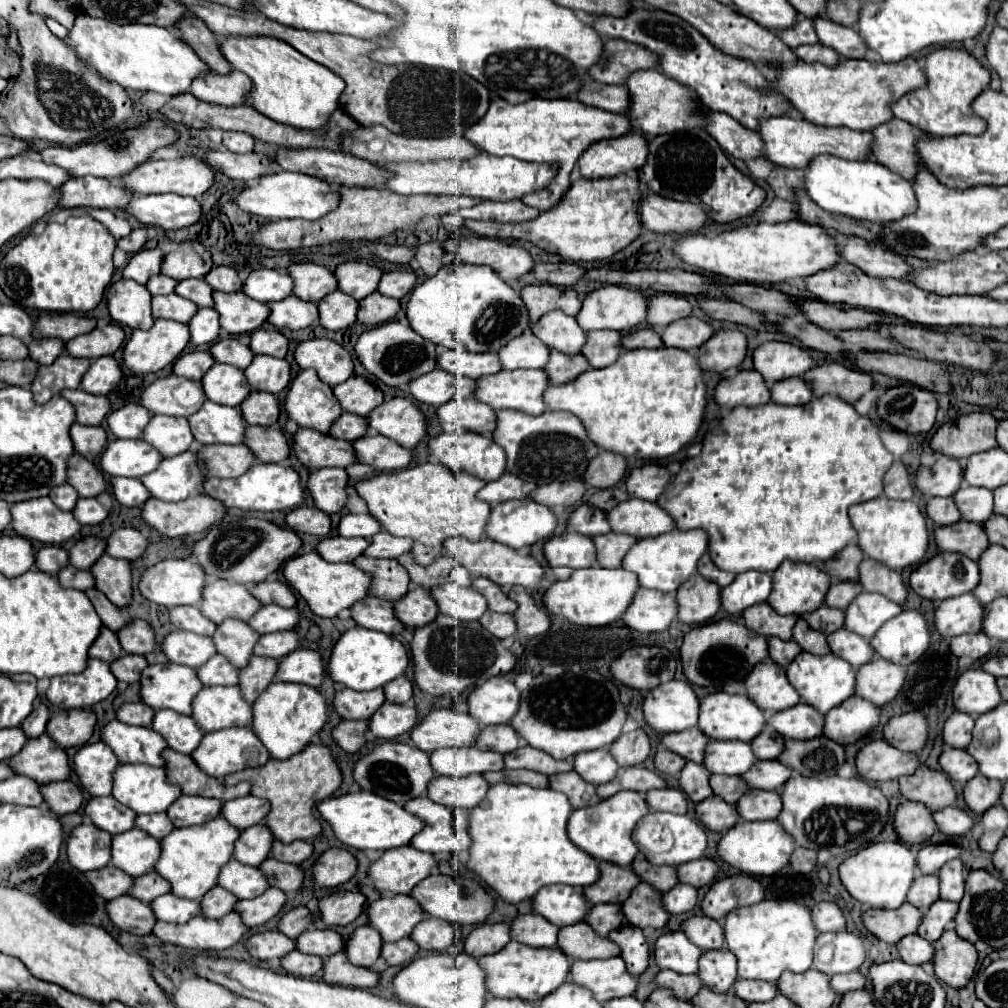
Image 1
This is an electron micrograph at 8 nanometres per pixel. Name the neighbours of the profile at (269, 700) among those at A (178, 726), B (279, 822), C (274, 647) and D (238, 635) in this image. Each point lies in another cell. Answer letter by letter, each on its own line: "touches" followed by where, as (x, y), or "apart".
A: apart
B: touches (292, 754)
C: apart
D: apart

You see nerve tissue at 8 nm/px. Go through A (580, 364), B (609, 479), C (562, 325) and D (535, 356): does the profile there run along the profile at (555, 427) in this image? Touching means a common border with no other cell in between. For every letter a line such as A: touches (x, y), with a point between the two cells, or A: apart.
A: apart
B: touches (588, 464)
C: apart
D: apart

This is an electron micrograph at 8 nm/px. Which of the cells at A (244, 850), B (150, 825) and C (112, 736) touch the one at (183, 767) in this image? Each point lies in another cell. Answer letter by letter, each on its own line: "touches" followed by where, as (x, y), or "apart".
A: apart
B: apart
C: touches (163, 755)

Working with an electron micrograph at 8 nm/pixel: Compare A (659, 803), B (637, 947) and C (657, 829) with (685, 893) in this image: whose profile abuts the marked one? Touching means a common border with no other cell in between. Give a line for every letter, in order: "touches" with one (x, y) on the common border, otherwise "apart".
A: apart
B: apart
C: apart

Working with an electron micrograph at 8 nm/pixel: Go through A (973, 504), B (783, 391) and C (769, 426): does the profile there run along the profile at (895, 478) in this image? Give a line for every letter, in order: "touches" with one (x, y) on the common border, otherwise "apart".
A: apart
B: apart
C: touches (884, 476)

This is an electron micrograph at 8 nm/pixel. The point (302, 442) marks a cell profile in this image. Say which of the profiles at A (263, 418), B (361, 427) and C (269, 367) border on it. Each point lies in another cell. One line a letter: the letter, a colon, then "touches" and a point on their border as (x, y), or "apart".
A: apart
B: touches (340, 438)
C: apart

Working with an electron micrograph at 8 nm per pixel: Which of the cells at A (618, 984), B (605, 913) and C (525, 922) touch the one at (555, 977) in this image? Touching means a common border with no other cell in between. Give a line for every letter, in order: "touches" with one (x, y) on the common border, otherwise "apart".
A: touches (569, 971)
B: apart
C: touches (532, 946)

